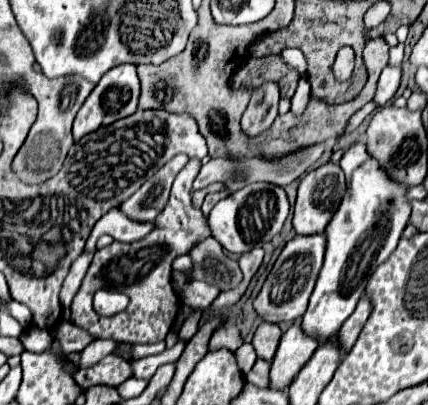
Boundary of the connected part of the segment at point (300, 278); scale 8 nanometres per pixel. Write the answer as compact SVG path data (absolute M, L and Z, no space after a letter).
M314 234L314 236L294 236L284 250L280 252L274 268L270 270L260 294L254 300L254 310L264 322L292 322L298 320L306 308L308 308L308 298L314 290L322 258L324 258L324 248L326 248L326 236L324 234Z

